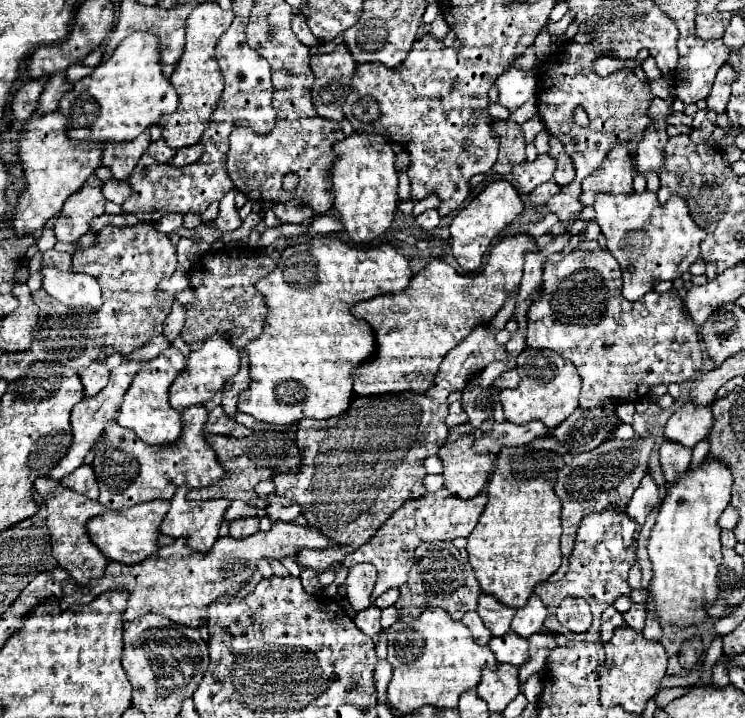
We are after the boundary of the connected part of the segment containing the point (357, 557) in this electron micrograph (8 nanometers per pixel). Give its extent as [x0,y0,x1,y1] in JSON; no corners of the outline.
[342,487,486,599]

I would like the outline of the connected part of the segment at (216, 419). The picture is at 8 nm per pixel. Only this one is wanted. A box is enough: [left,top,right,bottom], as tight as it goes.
[204,407,253,438]

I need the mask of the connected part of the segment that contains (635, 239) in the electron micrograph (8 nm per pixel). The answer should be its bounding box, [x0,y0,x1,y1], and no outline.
[592,191,704,301]

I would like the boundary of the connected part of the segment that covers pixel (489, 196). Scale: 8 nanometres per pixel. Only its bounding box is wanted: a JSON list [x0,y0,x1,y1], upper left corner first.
[450,181,522,271]

